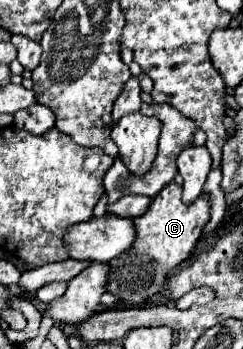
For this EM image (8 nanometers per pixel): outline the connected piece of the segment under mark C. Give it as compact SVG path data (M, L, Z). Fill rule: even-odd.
M169 183L161 193L153 197L147 213L133 221L137 239L133 241L131 249L109 261L105 291L113 293L119 301L129 305L139 305L145 299L157 295L163 289L169 273L173 273L183 261L187 261L193 255L207 221L209 221L207 195L201 195L193 205L185 205L181 201L181 187L177 183Z

